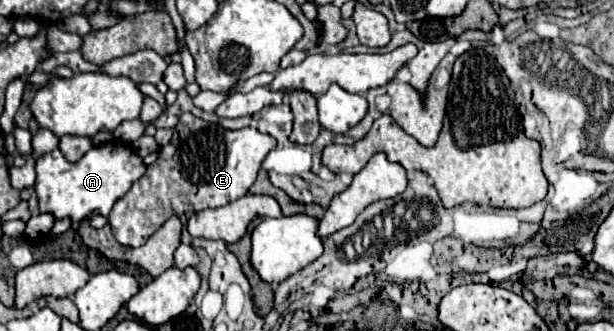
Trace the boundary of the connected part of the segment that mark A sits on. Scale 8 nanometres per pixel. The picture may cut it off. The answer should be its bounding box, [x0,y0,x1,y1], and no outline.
[35,141,145,223]

